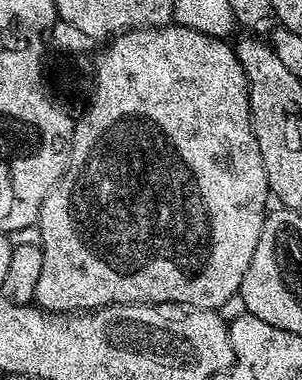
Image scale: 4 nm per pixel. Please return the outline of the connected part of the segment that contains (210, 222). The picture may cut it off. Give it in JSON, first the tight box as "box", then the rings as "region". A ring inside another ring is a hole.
{"box":[34,25,269,313],"region":[[[168,25],[165,27],[140,27],[138,31],[124,31],[122,35],[114,36],[106,44],[107,48],[103,52],[98,52],[99,60],[96,58],[93,63],[93,90],[89,95],[89,102],[85,110],[75,119],[75,132],[71,142],[71,156],[67,162],[67,172],[59,178],[59,183],[45,197],[41,205],[39,222],[37,224],[37,242],[43,249],[43,264],[41,265],[41,278],[37,281],[34,302],[42,307],[44,311],[52,313],[82,313],[88,309],[96,307],[109,307],[113,303],[184,303],[190,307],[209,307],[212,309],[222,308],[222,303],[234,300],[239,293],[241,277],[245,277],[245,269],[249,269],[249,261],[253,261],[253,249],[257,249],[257,237],[261,237],[263,220],[267,217],[269,210],[269,188],[265,177],[265,165],[261,161],[261,149],[257,145],[255,128],[251,118],[251,92],[247,77],[243,72],[243,66],[237,56],[235,56],[234,46],[226,38],[218,35],[206,35],[197,29],[189,29],[178,25]]]}

